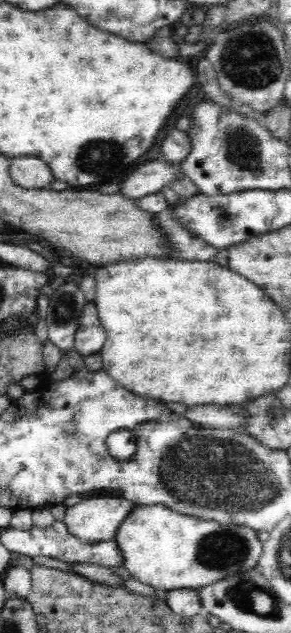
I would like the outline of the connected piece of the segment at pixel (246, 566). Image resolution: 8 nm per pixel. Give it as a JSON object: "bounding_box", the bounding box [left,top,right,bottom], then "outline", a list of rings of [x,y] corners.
{"bounding_box":[114,505,263,593],"outline":[[[161,505],[132,508],[114,538],[121,550],[121,567],[131,578],[160,593],[179,589],[197,591],[230,575],[249,572],[257,566],[263,546],[255,531],[245,525],[221,525],[213,520],[184,516]]]}

